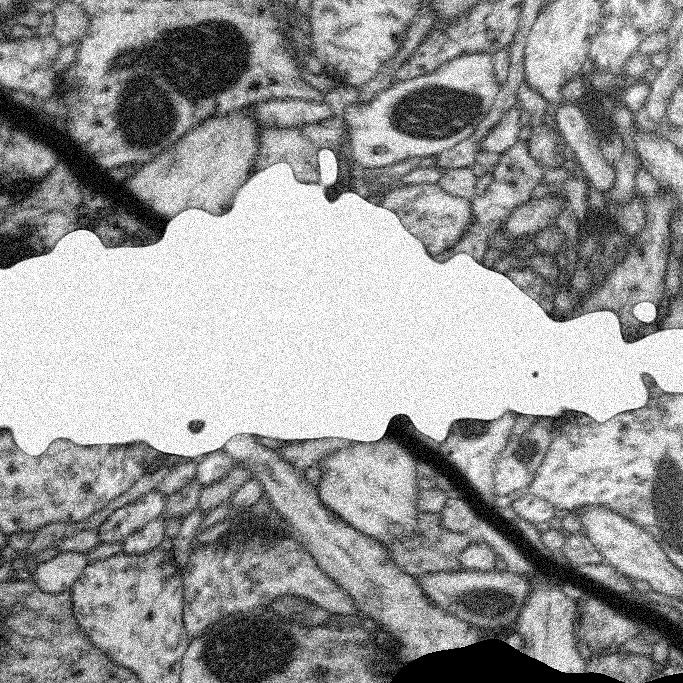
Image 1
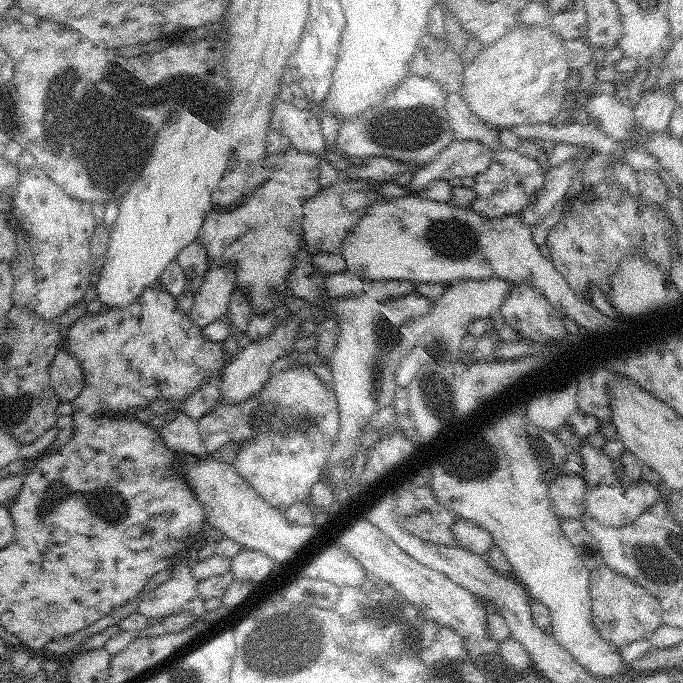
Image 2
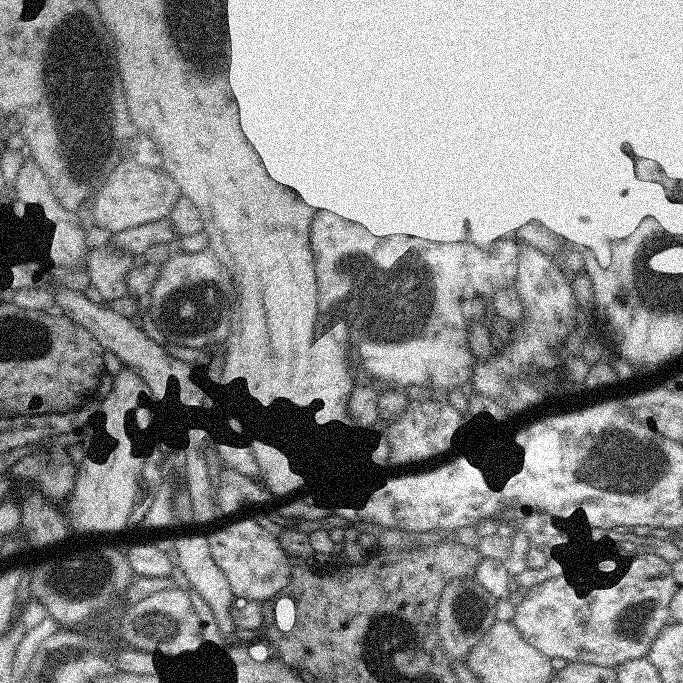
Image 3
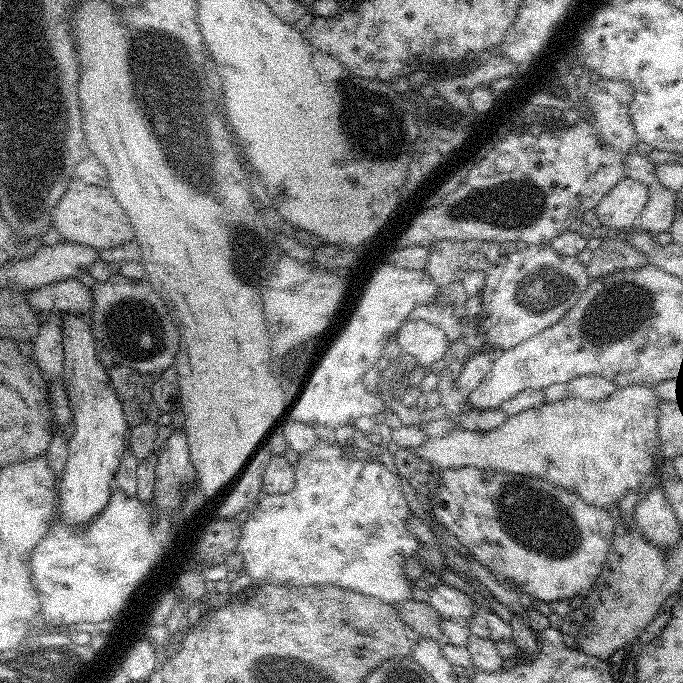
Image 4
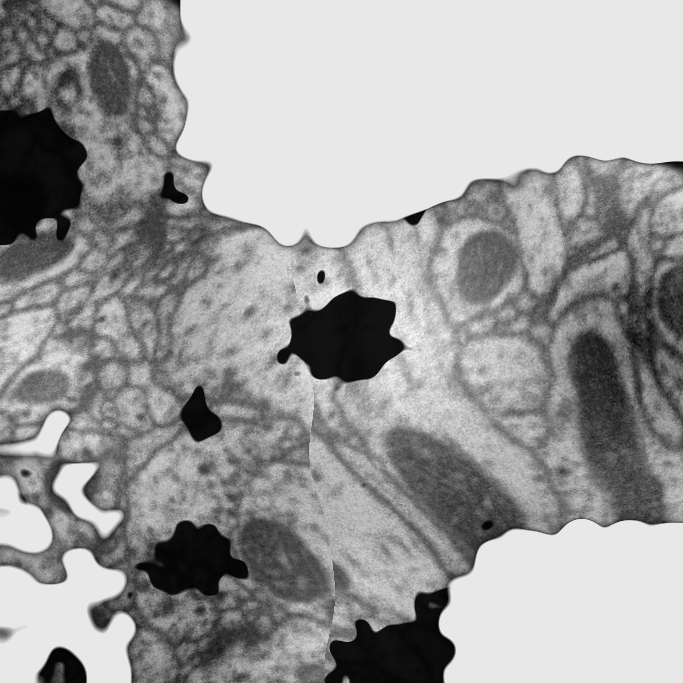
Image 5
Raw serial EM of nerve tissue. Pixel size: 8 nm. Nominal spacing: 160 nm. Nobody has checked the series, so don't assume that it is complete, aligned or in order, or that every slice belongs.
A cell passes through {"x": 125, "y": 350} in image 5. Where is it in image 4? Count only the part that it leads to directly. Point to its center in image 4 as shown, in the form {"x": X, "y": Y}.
{"x": 456, "y": 410}

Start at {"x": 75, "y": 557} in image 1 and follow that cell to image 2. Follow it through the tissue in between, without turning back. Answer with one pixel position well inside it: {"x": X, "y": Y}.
{"x": 87, "y": 673}

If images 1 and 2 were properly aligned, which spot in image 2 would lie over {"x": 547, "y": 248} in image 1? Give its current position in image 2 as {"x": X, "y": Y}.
{"x": 541, "y": 249}

